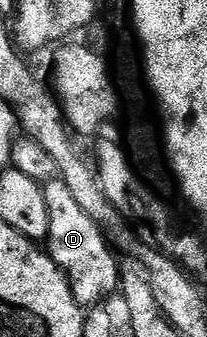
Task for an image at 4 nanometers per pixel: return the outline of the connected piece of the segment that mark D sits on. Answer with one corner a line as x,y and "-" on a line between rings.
61,179
44,182
47,215
49,216
49,236
47,252
69,279
69,287
75,299
83,307
97,307
109,292
119,285
118,258
107,244
104,232
75,203

